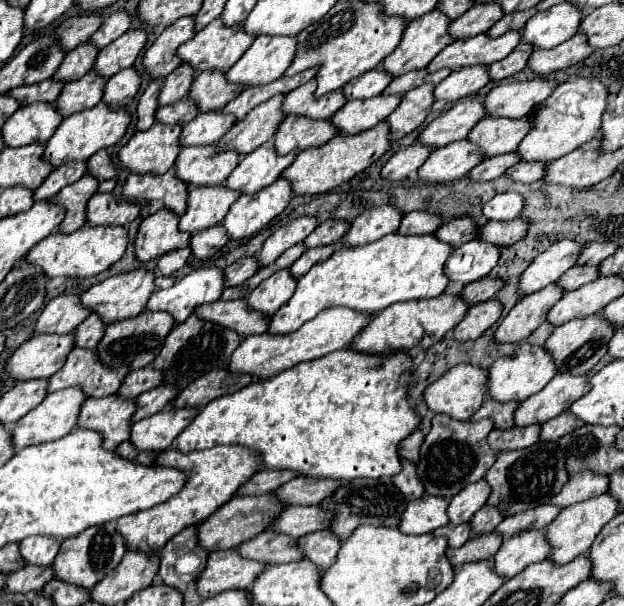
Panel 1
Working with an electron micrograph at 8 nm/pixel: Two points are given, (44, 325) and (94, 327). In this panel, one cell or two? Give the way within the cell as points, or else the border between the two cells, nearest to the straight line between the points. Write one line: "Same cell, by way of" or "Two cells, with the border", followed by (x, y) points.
Two cells, with the border (73, 332), (83, 321), (85, 321), (85, 319), (87, 319), (87, 317), (89, 317), (89, 315), (91, 315), (92, 312)

